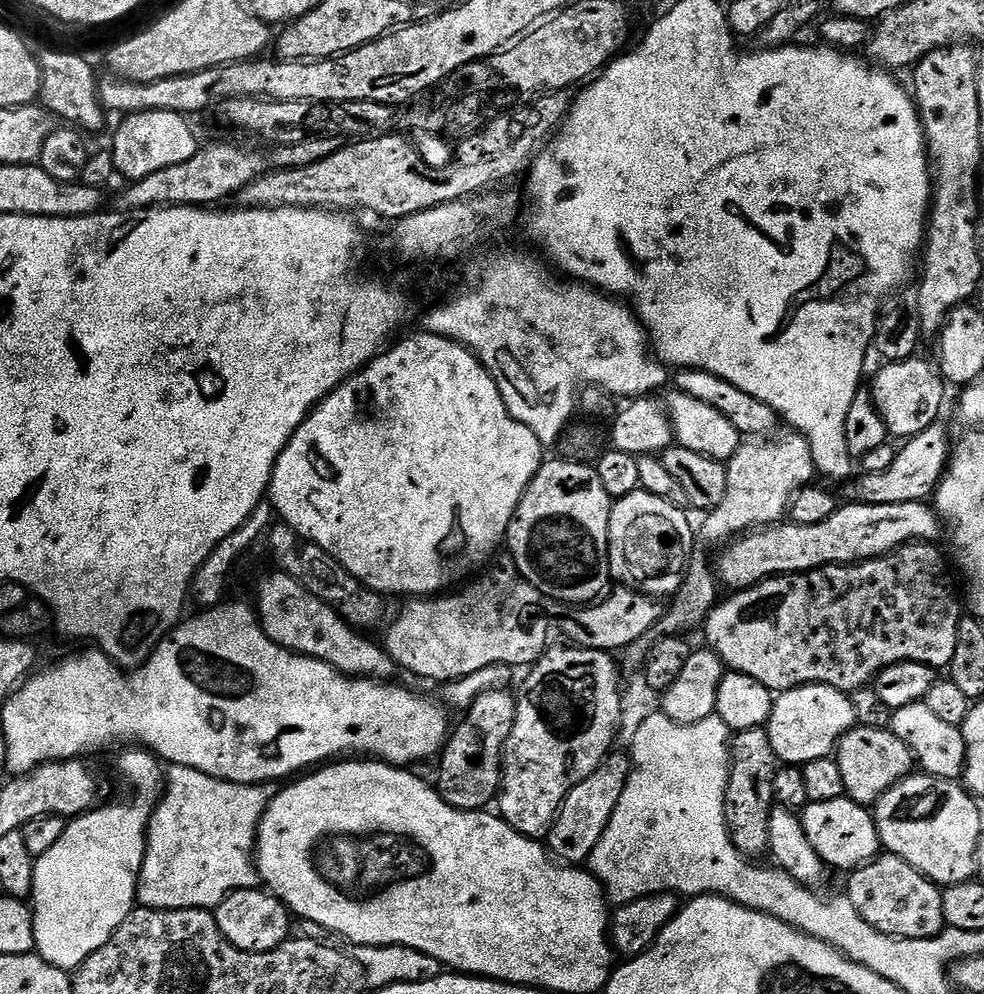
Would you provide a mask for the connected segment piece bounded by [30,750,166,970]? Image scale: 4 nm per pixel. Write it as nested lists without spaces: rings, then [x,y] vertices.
[[[124,750],[120,756],[120,772],[125,776],[124,784],[132,793],[125,800],[116,800],[113,804],[101,803],[99,807],[91,812],[85,812],[84,815],[69,819],[64,826],[62,838],[58,838],[58,842],[54,842],[54,846],[50,846],[50,850],[46,850],[46,854],[42,854],[36,860],[36,869],[34,870],[34,886],[30,897],[30,907],[32,910],[32,921],[34,922],[34,938],[36,939],[35,951],[47,964],[52,964],[55,968],[63,968],[65,970],[75,970],[79,968],[82,962],[86,962],[86,958],[90,958],[90,954],[94,954],[94,950],[98,950],[102,946],[112,943],[112,936],[118,930],[118,926],[122,926],[122,922],[126,922],[126,918],[138,904],[136,895],[136,887],[140,881],[140,871],[142,870],[142,862],[144,861],[144,851],[146,850],[146,842],[148,841],[148,823],[152,817],[152,812],[156,809],[156,805],[160,803],[162,795],[162,785],[165,783],[166,776],[160,767],[161,761],[153,756],[147,750]]]

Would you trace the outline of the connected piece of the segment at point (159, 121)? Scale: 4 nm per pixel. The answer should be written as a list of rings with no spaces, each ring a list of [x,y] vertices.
[[[150,110],[149,112],[130,112],[123,117],[124,120],[116,128],[116,133],[112,136],[112,145],[110,151],[114,158],[114,166],[116,167],[116,176],[122,178],[125,176],[125,181],[131,182],[134,180],[141,180],[146,178],[149,174],[155,174],[158,170],[166,170],[166,166],[178,166],[178,162],[190,162],[190,158],[194,158],[194,154],[201,148],[201,141],[196,141],[196,132],[191,128],[189,117],[184,116],[181,112],[171,112],[170,110]]]

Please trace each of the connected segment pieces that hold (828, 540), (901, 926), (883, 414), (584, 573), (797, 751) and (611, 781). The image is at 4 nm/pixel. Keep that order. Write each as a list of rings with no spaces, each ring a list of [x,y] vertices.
[[[848,502],[837,507],[826,522],[818,522],[816,526],[781,522],[757,528],[733,539],[728,546],[730,548],[720,558],[719,579],[724,579],[729,589],[743,590],[773,576],[812,572],[826,564],[875,560],[877,556],[895,552],[904,544],[935,541],[940,528],[942,532],[940,518],[924,502],[902,502],[894,506]]]
[[[881,854],[849,876],[852,877],[846,889],[848,901],[866,922],[870,922],[870,926],[874,926],[874,930],[903,940],[934,938],[944,931],[941,885],[932,883],[917,868],[910,866],[910,862],[891,854]]]
[[[920,359],[881,363],[881,368],[877,370],[876,377],[870,385],[872,401],[882,422],[886,422],[889,437],[917,436],[941,419],[940,411],[944,408],[946,381],[933,365],[931,368],[926,361]]]
[[[565,458],[545,459],[538,474],[524,491],[520,505],[508,527],[506,548],[518,570],[543,596],[562,604],[588,606],[601,599],[609,591],[612,571],[608,557],[608,531],[614,497],[606,494],[602,478],[598,478],[591,463]]]
[[[799,684],[773,699],[766,727],[777,761],[784,766],[802,766],[814,758],[832,756],[840,739],[857,723],[849,693],[825,684]]]
[[[609,755],[608,759],[598,766],[598,770],[594,770],[594,774],[577,780],[576,785],[560,803],[560,811],[552,819],[552,827],[546,833],[546,847],[557,861],[568,866],[583,865],[591,857],[594,846],[598,846],[614,814],[614,806],[626,779],[625,757],[623,760],[616,755]]]

